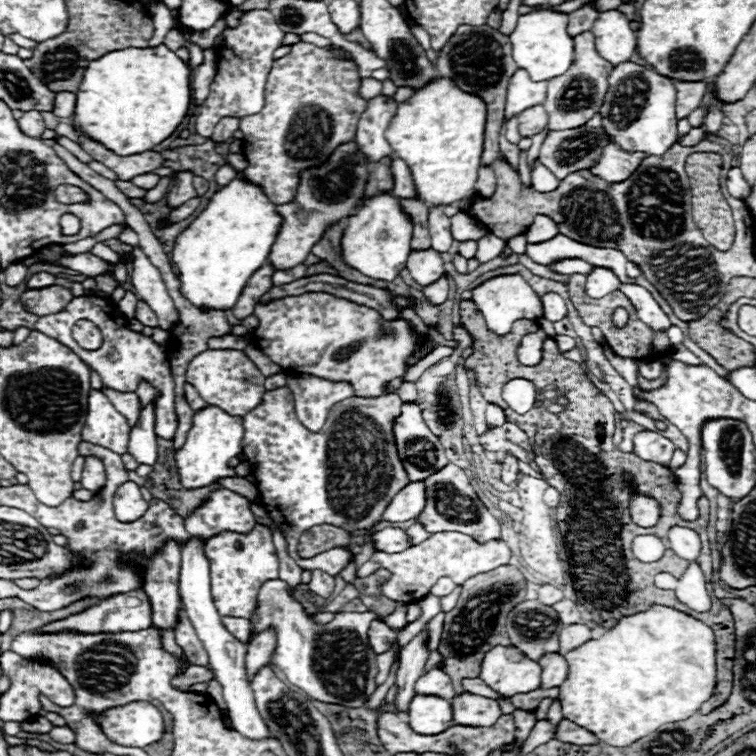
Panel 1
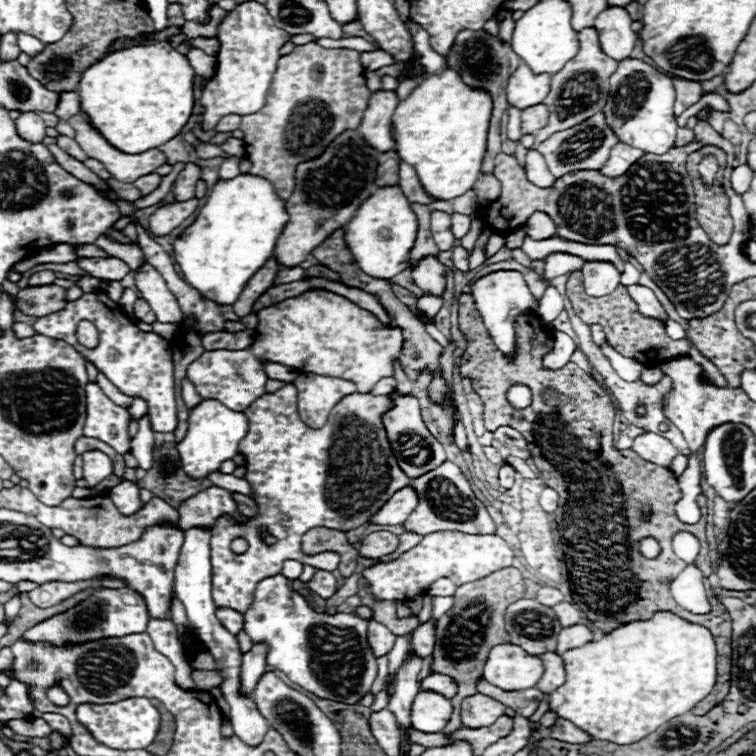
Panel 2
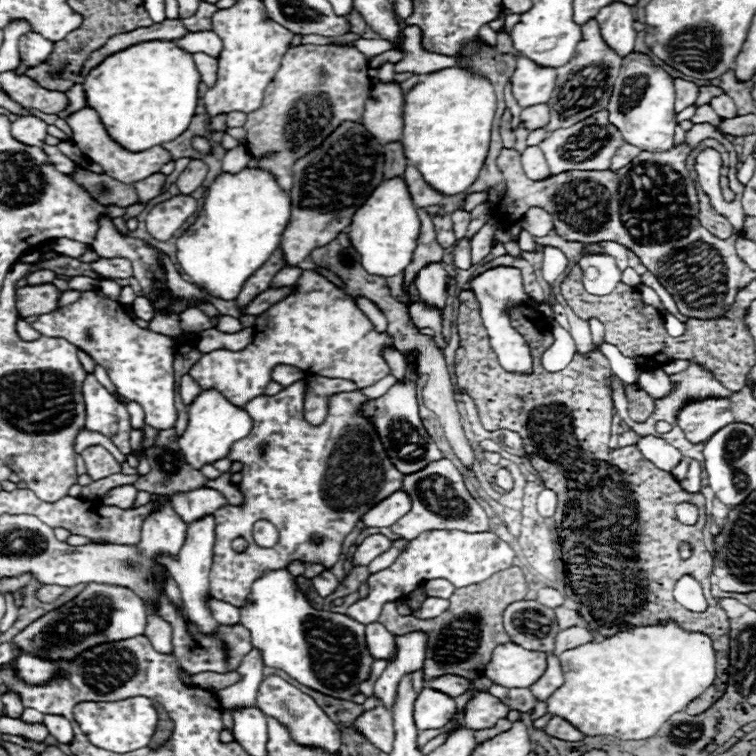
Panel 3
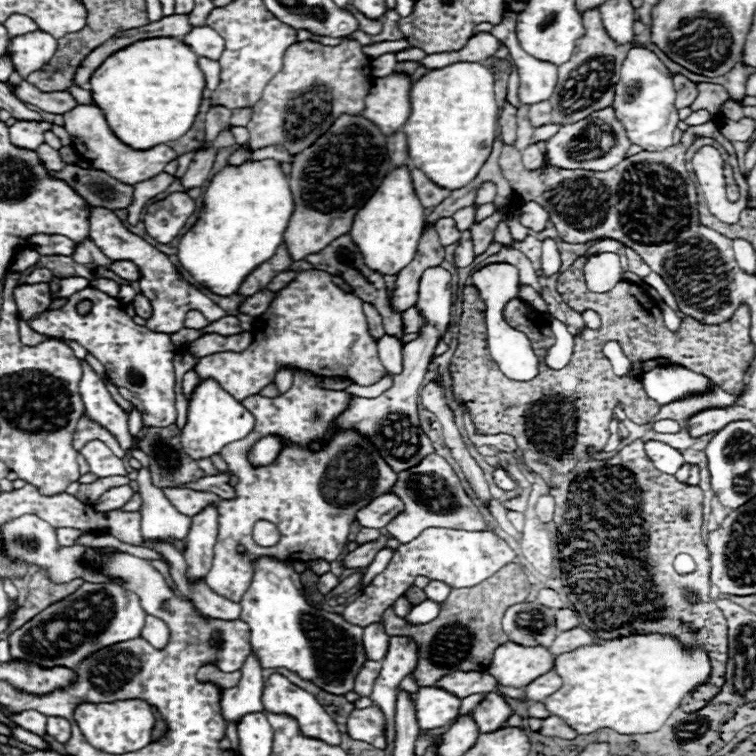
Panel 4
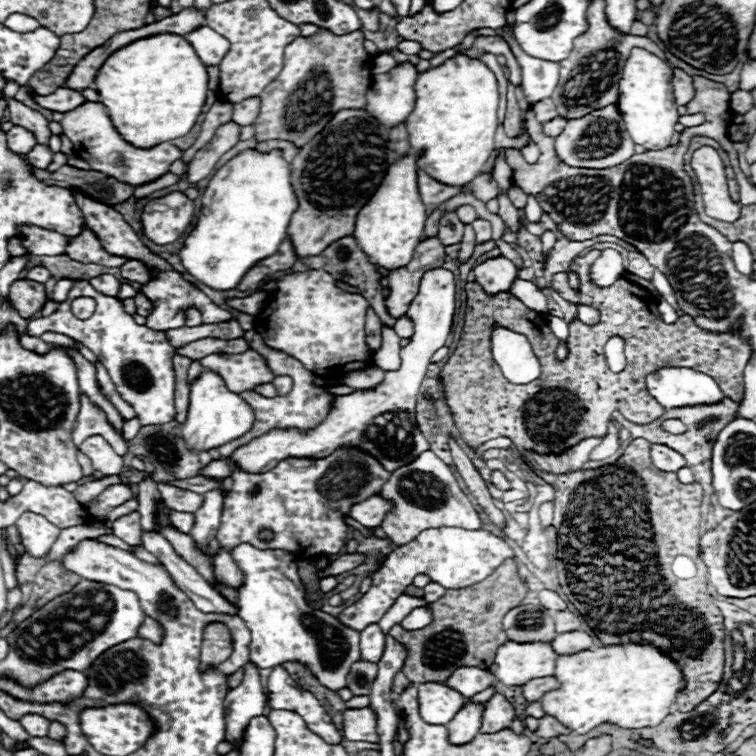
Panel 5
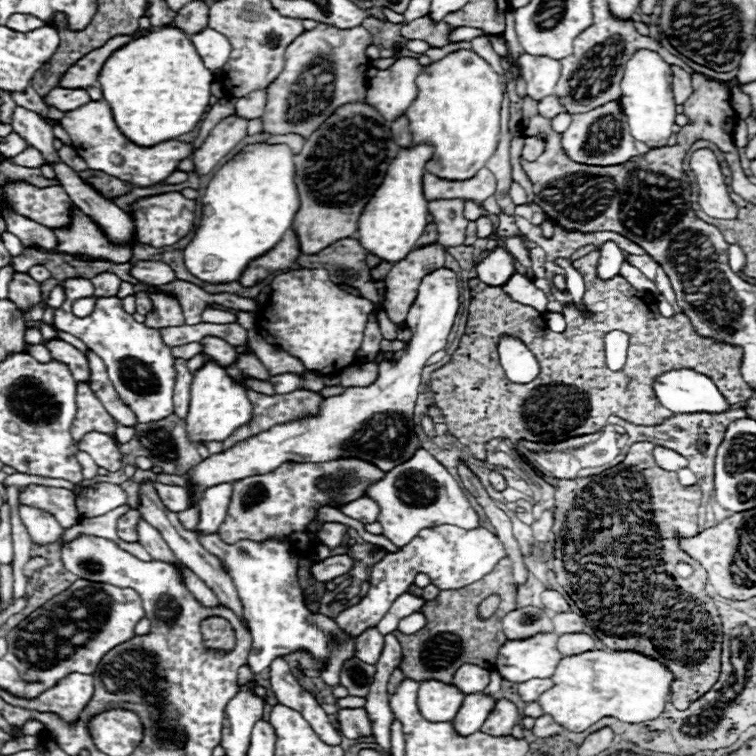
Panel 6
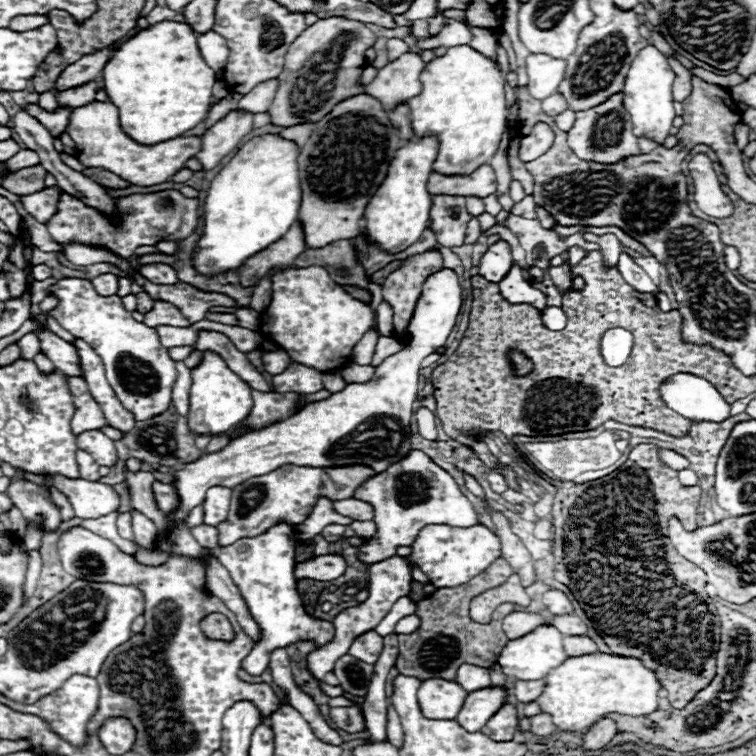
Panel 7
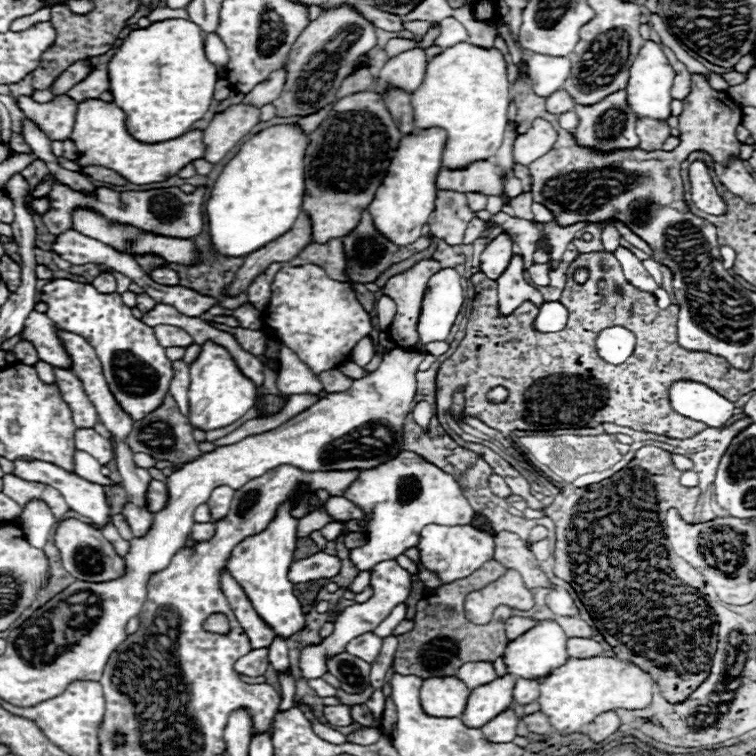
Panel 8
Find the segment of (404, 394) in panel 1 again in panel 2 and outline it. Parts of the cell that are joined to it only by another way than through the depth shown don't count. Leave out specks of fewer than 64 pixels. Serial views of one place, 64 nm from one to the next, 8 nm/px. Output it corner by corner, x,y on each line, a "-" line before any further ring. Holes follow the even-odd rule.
396,360
394,362
394,378
396,378
396,382
398,382
398,392
400,394
412,394
412,380
404,374
404,370
402,370
402,366
400,366
400,360

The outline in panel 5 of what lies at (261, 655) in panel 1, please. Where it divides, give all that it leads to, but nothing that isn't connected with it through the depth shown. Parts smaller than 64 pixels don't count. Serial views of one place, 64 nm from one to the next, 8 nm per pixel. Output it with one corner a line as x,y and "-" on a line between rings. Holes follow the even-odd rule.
250,662
244,666
244,680
240,686
232,688
224,700
224,716
226,716
226,736
224,740
230,744
242,746
244,732
252,718
262,716
266,706
266,696
260,684
258,668

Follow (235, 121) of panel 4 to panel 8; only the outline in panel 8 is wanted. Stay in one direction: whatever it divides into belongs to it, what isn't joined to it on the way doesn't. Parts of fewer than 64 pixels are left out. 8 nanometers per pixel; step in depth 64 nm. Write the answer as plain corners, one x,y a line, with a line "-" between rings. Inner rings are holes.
282,66
282,68
276,70
276,72
272,72
272,76
270,76
268,80
264,80
264,84
256,86
256,88
244,98
244,102
256,104
258,108
262,108
262,106
274,102
274,100
282,94
282,88
284,88
284,82
286,82
286,72
284,72
284,70
286,70
286,66

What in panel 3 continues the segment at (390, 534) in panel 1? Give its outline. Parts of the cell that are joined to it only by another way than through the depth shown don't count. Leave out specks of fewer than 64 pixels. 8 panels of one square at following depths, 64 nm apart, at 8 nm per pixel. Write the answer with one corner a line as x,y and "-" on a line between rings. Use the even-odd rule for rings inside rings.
374,534
374,536
368,536
354,552
354,558
352,558
352,564
354,566
368,566
380,552
384,552
384,548
390,548
392,546
392,540
382,536
382,534

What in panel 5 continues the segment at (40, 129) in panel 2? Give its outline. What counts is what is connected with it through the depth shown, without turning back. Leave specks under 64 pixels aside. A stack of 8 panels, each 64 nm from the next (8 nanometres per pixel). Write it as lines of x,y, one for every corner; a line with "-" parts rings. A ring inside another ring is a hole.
14,126
6,134
6,144
8,144
8,150
12,150
14,154
24,154
24,152
30,152
36,146
36,138
28,130

